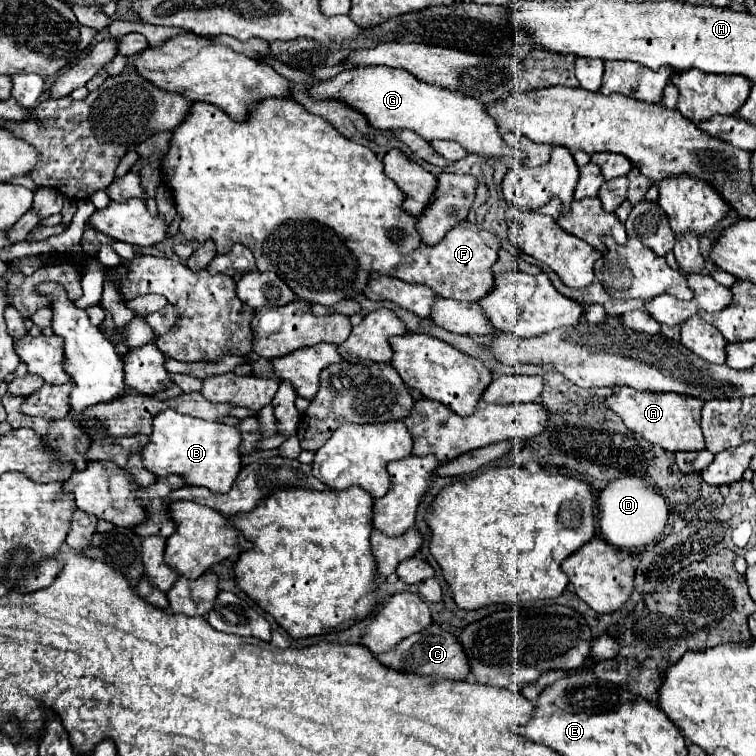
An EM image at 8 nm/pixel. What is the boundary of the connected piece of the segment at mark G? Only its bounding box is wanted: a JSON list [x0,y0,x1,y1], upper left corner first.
[311,67,521,161]

